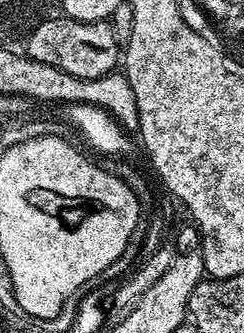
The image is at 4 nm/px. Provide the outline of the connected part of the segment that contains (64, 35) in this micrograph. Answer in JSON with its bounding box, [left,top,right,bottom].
[29,16,122,78]

